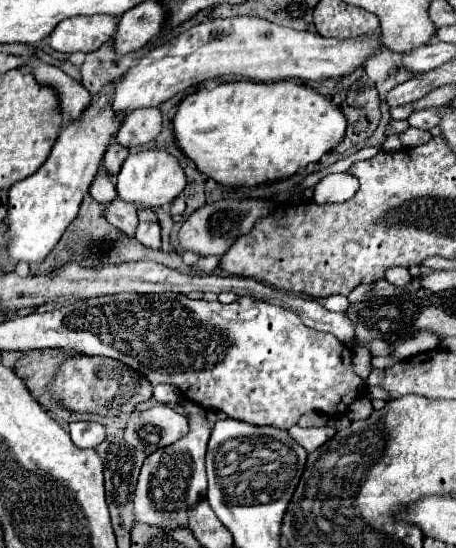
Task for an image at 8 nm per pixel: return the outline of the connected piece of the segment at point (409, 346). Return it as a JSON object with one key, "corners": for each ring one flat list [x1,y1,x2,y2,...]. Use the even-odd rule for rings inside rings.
{"corners":[[421,331,415,339,407,339,407,343,393,343,393,355,397,357,413,357,423,351,433,351,439,345,439,341,433,335,427,335,427,331]]}

